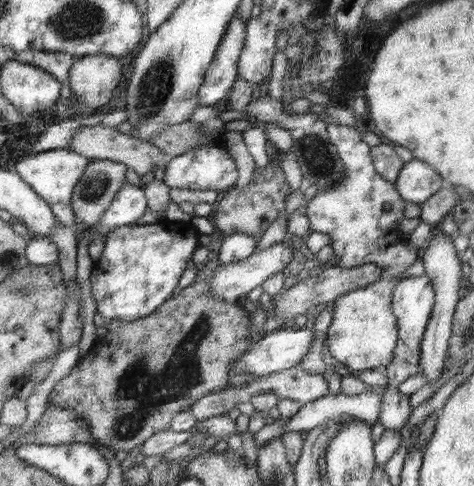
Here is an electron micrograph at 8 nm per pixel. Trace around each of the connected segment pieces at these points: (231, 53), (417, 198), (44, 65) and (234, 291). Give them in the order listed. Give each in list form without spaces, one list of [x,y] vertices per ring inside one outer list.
[[[234,16],[226,34],[218,48],[214,60],[210,63],[209,70],[205,74],[205,82],[198,91],[198,104],[200,106],[214,106],[218,100],[222,100],[230,92],[236,81],[236,64],[240,58],[244,38],[244,22],[239,16]]]
[[[412,159],[405,163],[394,184],[403,200],[421,205],[447,183],[432,166]]]
[[[34,49],[16,51],[14,58],[31,65],[37,65],[38,68],[45,69],[46,72],[53,74],[62,82],[68,80],[70,68],[78,59],[78,57],[68,53]]]
[[[280,242],[274,244],[270,248],[264,248],[259,252],[255,252],[246,258],[240,260],[240,262],[232,262],[231,264],[217,264],[217,260],[212,257],[208,264],[201,268],[201,270],[215,272],[213,280],[211,281],[212,295],[214,297],[220,297],[228,303],[244,304],[246,302],[246,296],[258,286],[264,285],[267,280],[282,273],[284,269],[292,262],[294,258],[294,250],[290,246],[287,246],[289,242]]]

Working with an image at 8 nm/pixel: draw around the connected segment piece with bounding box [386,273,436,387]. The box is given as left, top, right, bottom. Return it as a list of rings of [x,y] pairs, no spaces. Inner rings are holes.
[[[425,273],[417,278],[404,278],[394,288],[392,306],[397,317],[399,338],[394,358],[386,366],[386,376],[389,380],[388,385],[398,387],[412,374],[421,372],[421,343],[432,318],[433,307],[436,306],[436,290],[433,288],[433,282]]]

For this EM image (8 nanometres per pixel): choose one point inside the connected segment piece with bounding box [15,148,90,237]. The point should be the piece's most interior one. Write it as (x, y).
(53, 174)

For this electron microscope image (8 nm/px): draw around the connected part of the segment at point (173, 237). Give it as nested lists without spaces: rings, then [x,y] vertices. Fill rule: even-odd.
[[[167,218],[145,226],[127,225],[112,229],[90,276],[97,312],[108,321],[133,321],[152,315],[178,286],[192,252],[200,246],[198,238],[200,230],[192,226],[192,221],[170,222]]]

